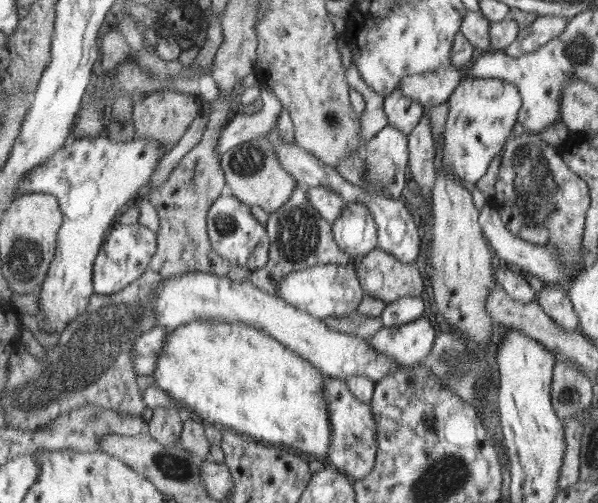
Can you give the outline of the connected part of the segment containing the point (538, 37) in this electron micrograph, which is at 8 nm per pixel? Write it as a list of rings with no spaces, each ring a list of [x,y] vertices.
[[[538,16],[532,24],[519,31],[516,40],[504,51],[507,56],[520,57],[538,50],[543,44],[558,38],[564,32],[566,17]]]

